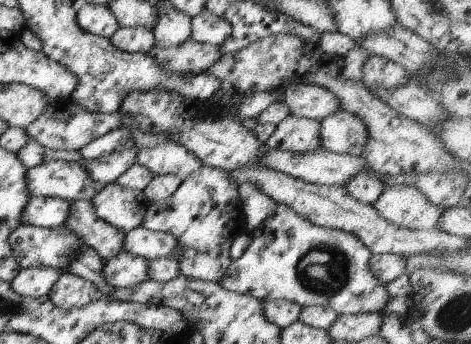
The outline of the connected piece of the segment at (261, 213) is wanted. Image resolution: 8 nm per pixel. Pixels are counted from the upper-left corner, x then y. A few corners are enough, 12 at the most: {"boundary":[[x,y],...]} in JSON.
{"boundary":[[258,184],[237,185],[247,232],[254,231],[276,202]]}

